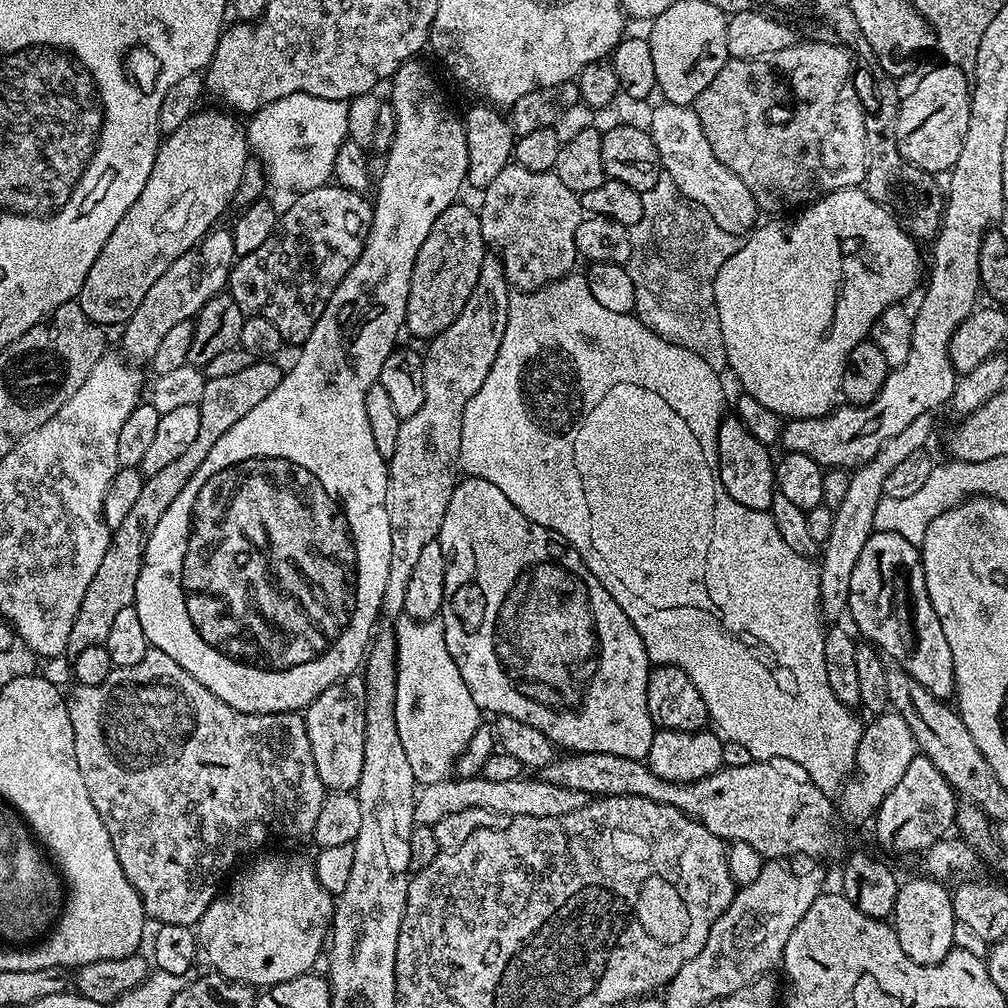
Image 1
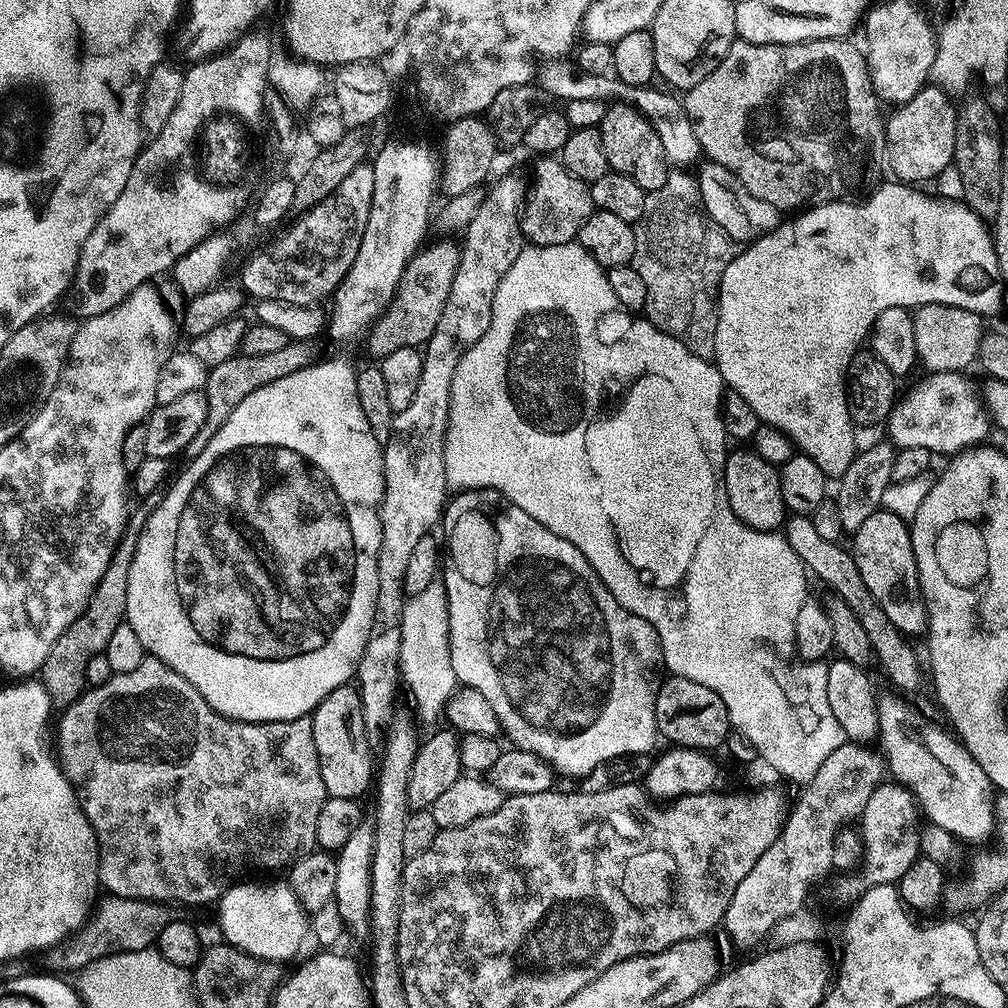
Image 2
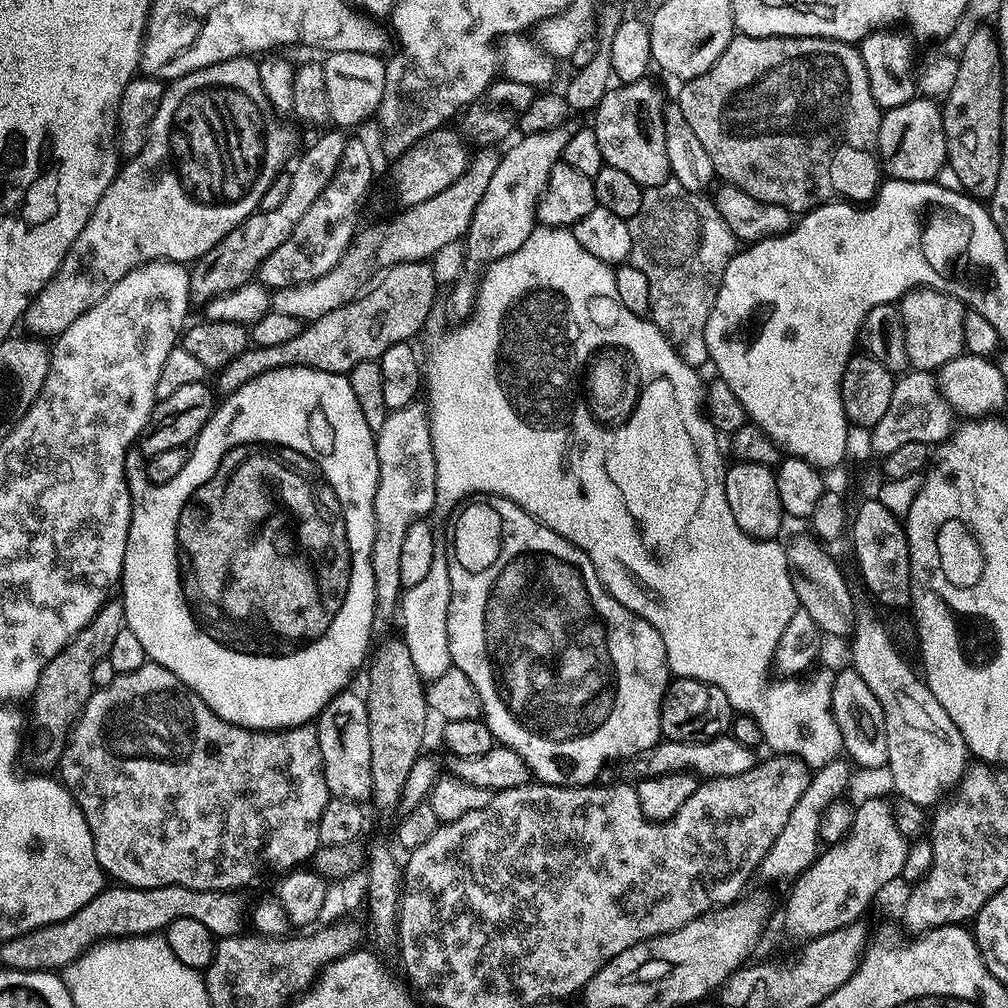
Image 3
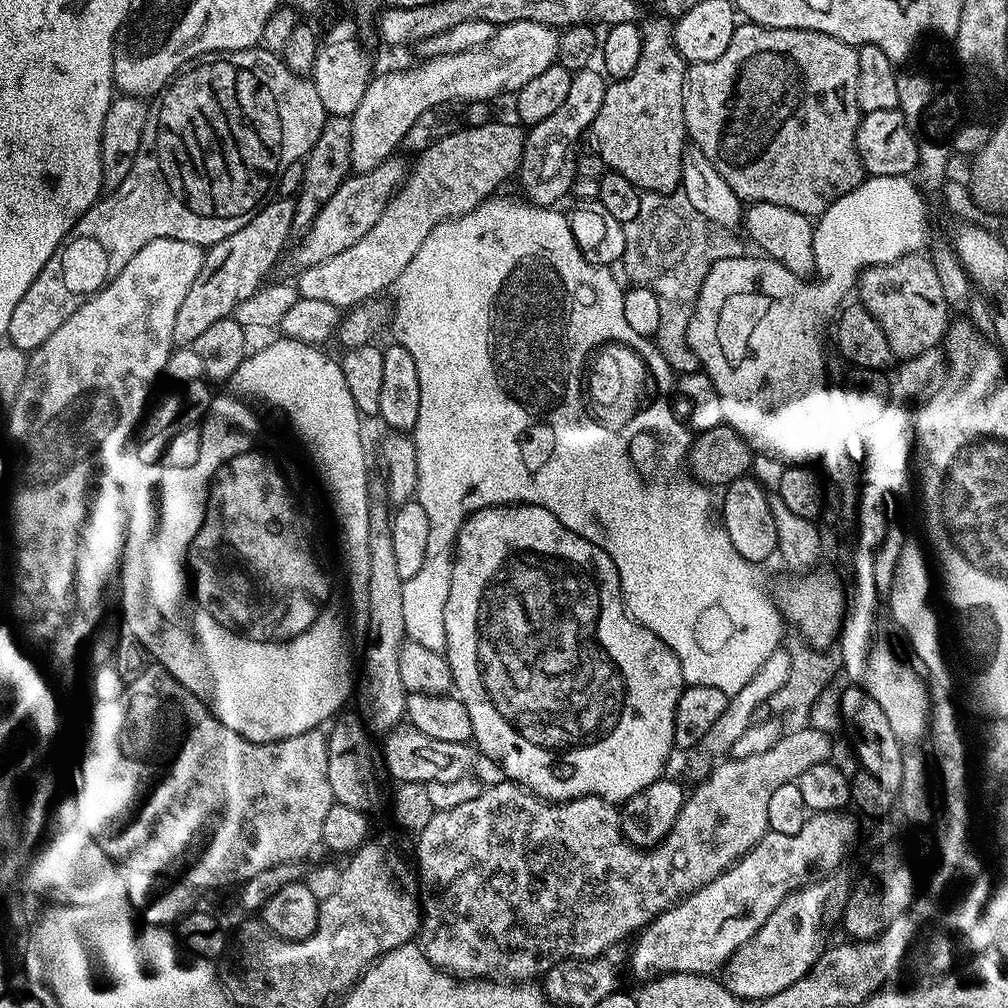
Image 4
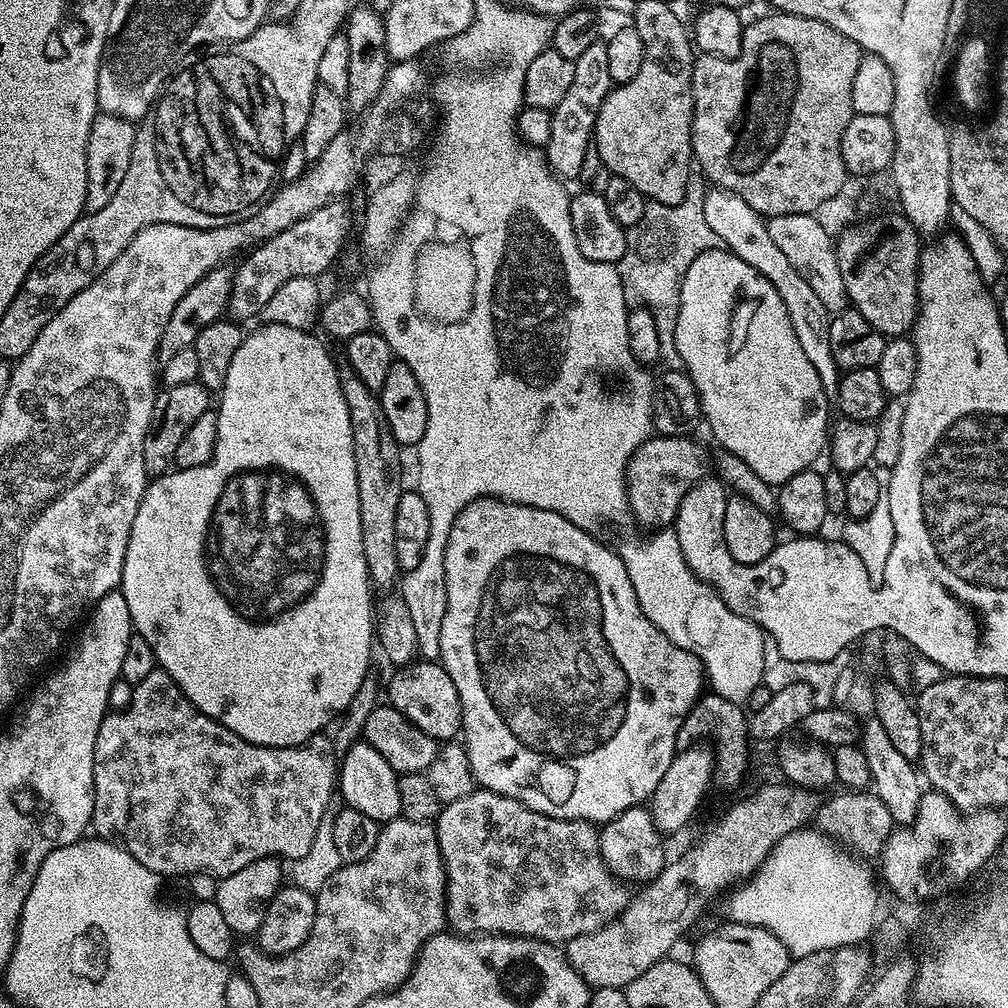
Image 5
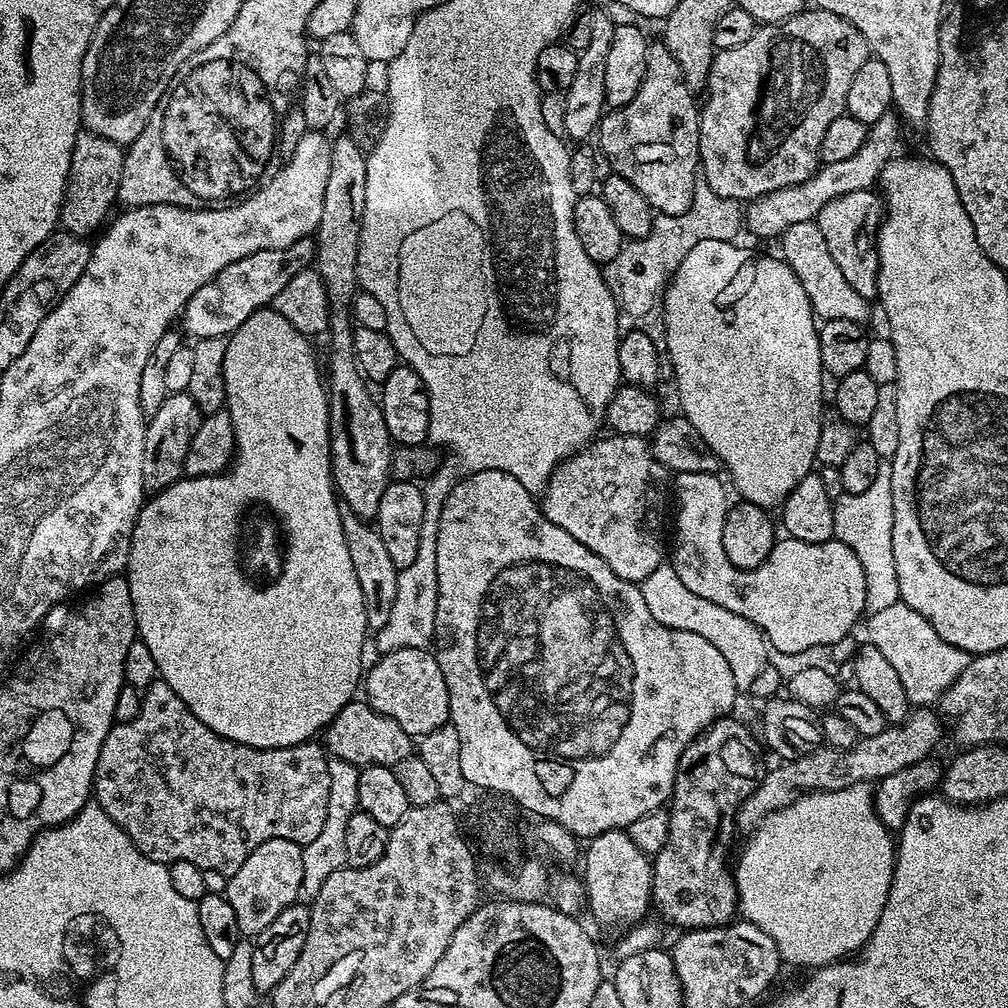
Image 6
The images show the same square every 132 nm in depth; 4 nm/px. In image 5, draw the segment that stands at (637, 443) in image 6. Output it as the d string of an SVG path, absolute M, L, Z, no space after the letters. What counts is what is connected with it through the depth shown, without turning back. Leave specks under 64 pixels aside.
M653 435L628 463L628 507L641 529L664 530L675 521L682 498L710 472L708 456L687 436Z

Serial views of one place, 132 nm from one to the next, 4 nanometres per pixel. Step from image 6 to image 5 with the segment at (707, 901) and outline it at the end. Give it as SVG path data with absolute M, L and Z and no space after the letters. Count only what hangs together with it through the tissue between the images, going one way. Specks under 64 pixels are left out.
M715 694L701 695L696 705L688 711L682 726L678 730L676 739L677 749L683 750L701 742L708 741L714 745L714 784L720 788L736 788L744 780L744 775L748 772L748 744L750 745L750 720L745 709L739 704L730 702L726 698Z

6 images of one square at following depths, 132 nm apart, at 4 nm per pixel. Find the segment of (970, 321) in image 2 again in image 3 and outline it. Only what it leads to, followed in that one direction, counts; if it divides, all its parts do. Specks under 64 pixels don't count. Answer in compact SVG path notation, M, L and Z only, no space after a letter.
M912 287L898 301L909 365L917 372L931 373L965 351L965 305L937 288Z

